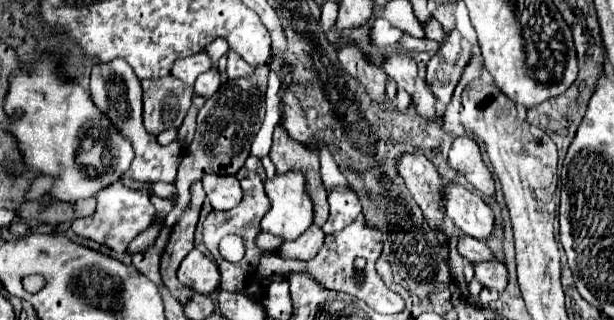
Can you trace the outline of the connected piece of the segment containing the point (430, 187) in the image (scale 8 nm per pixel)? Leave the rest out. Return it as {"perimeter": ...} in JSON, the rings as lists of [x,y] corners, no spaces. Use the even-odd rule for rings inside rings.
{"perimeter":[[[399,153],[397,167],[417,205],[425,205],[421,211],[429,225],[439,233],[439,239],[443,239],[443,211],[439,211],[439,187],[443,187],[443,183],[435,165],[425,155]]]}

